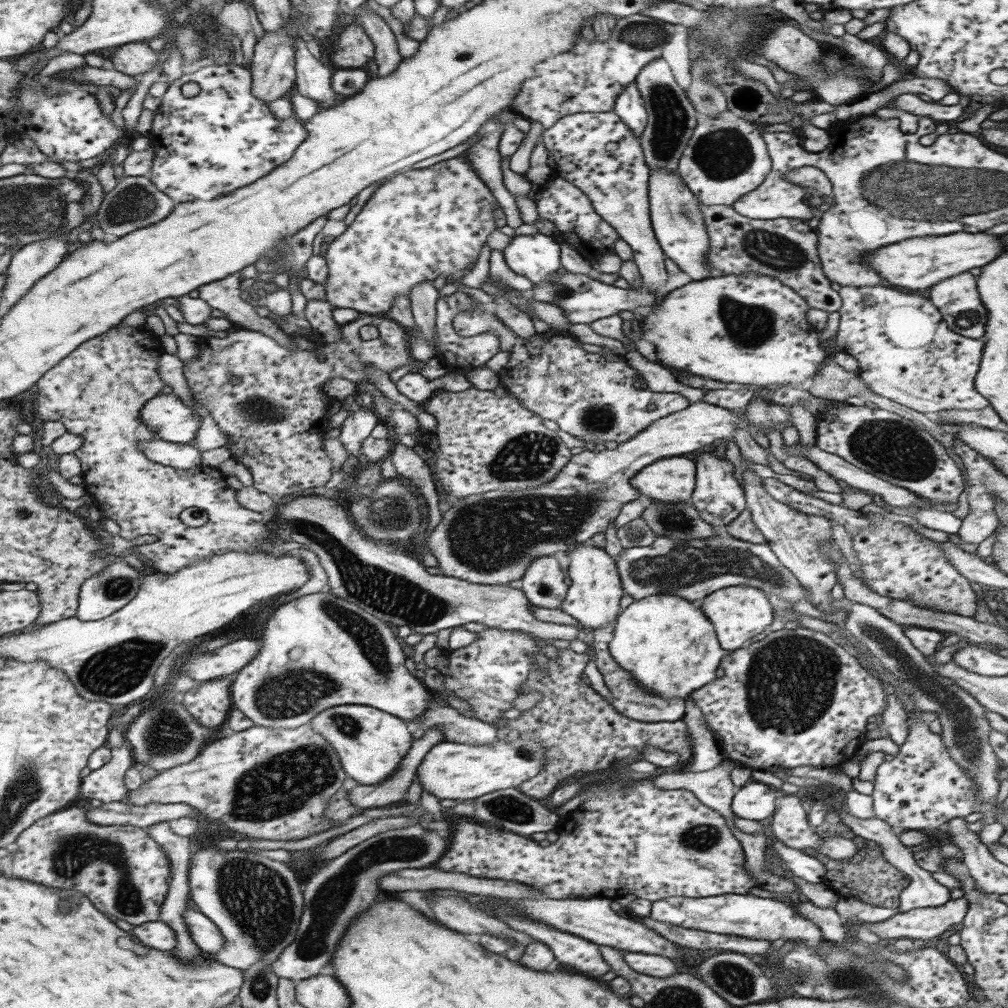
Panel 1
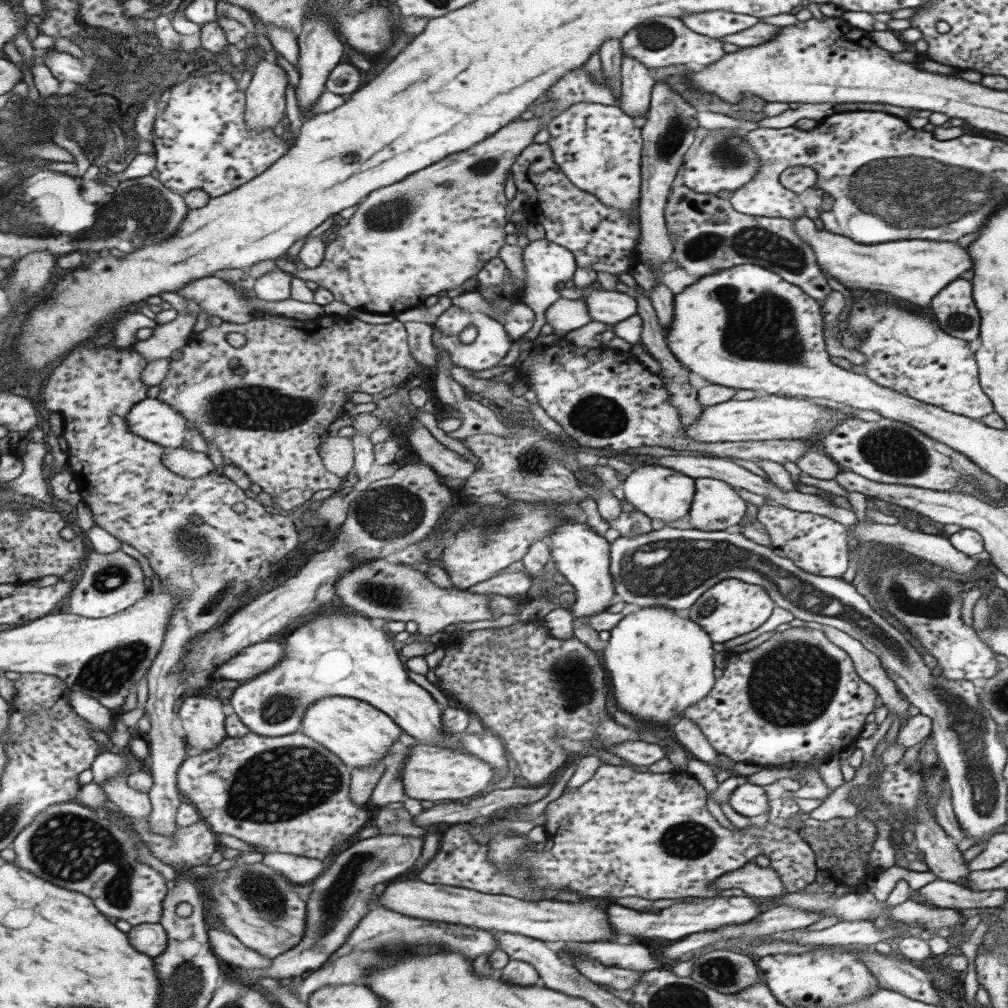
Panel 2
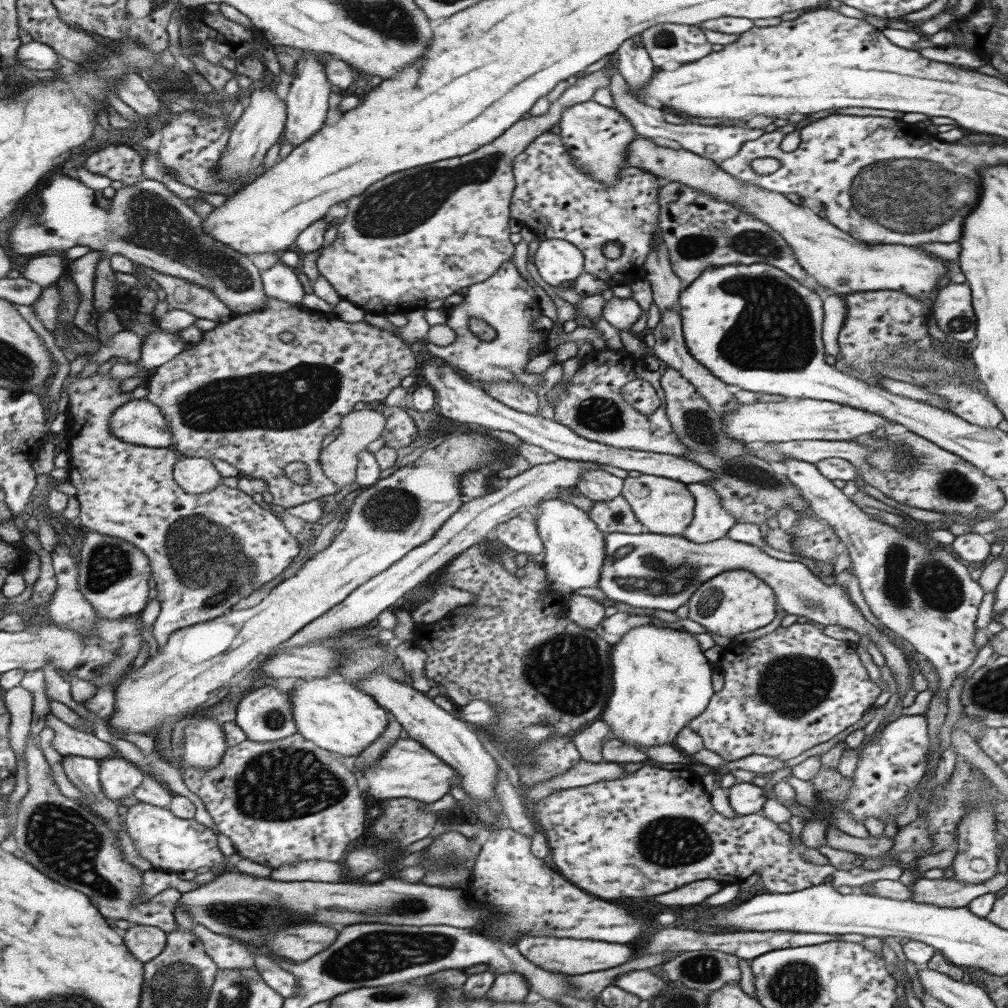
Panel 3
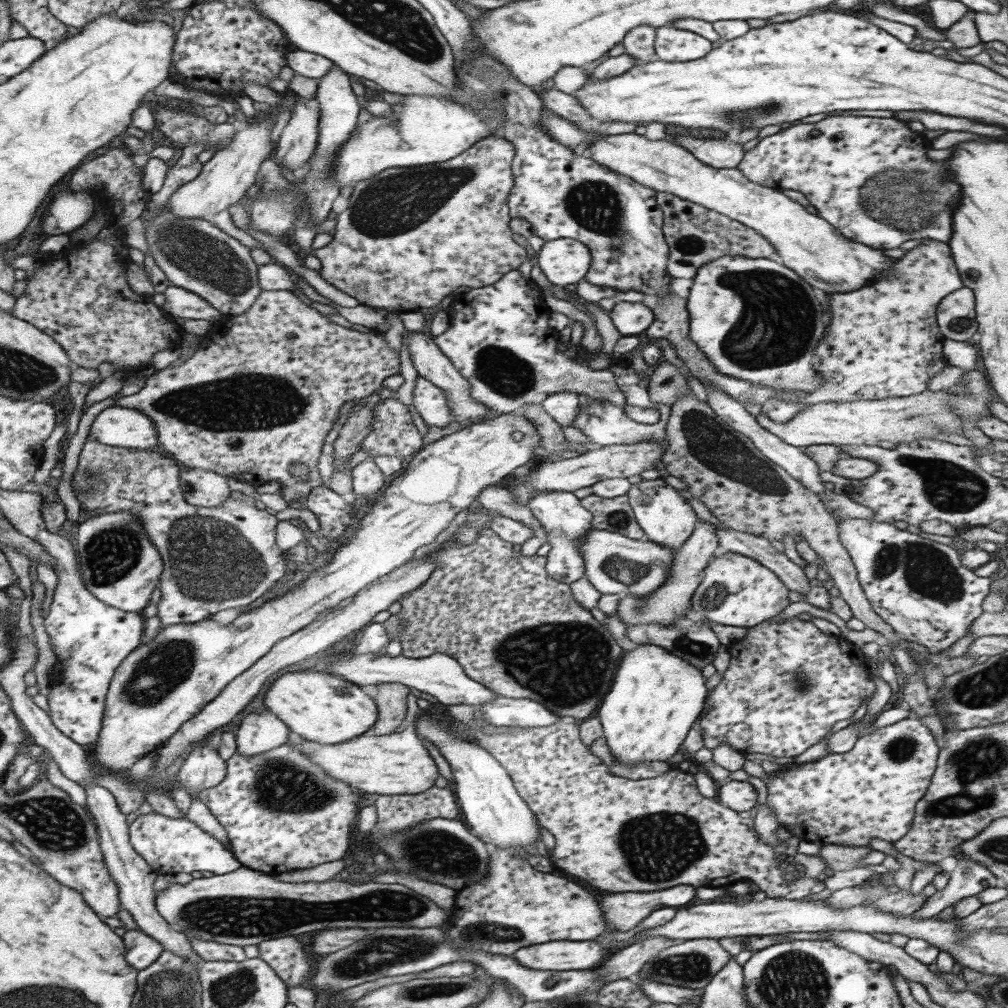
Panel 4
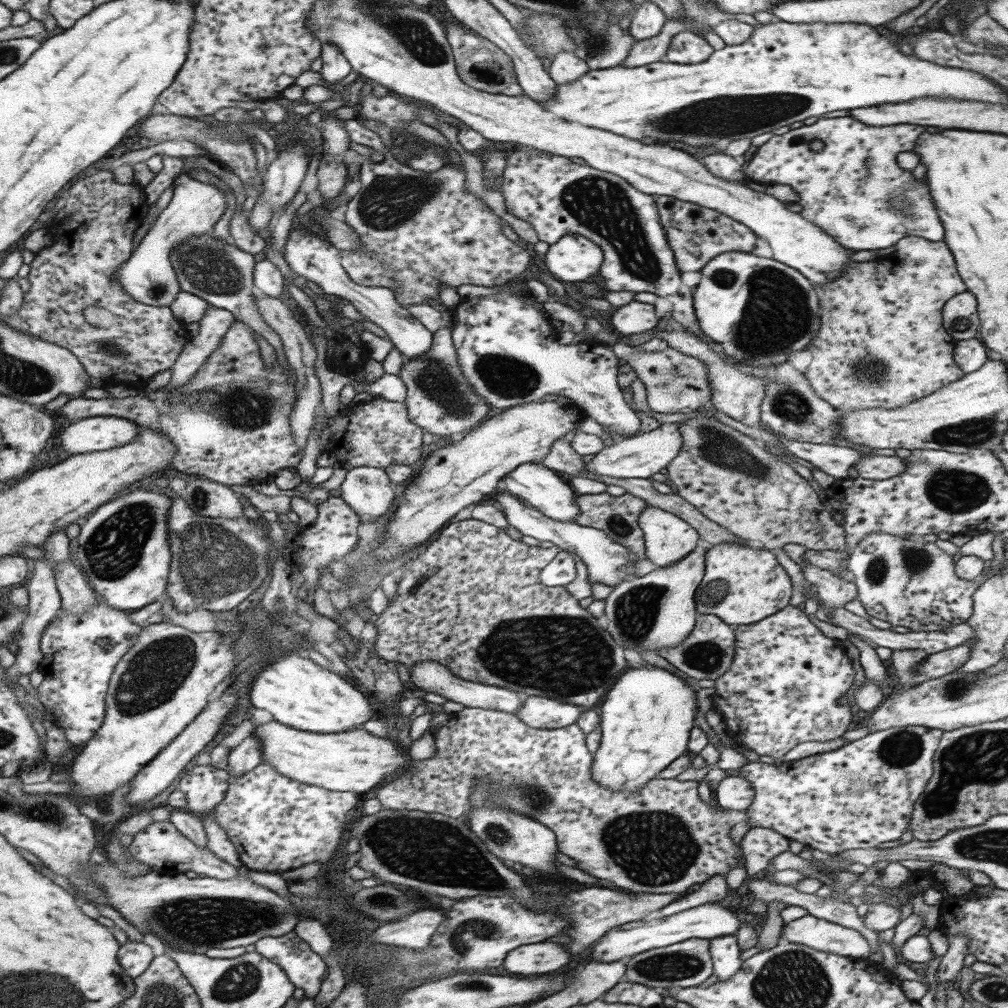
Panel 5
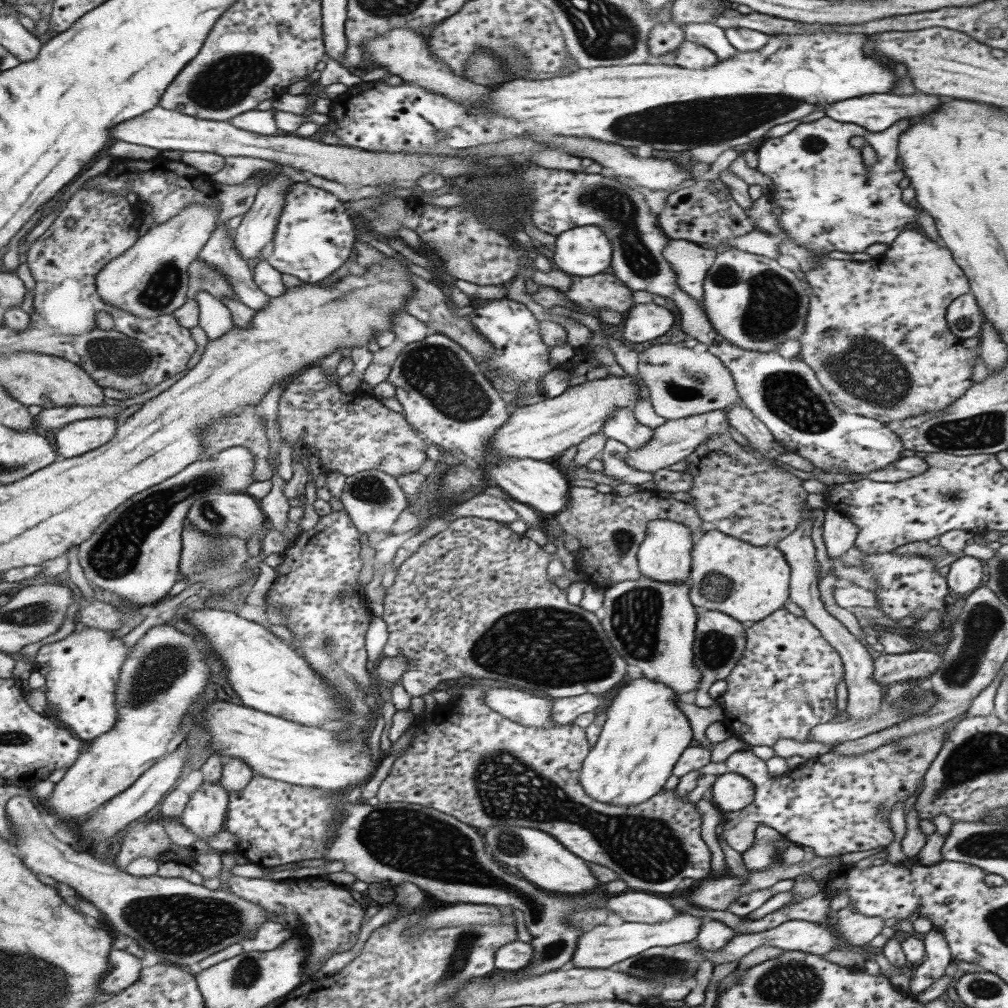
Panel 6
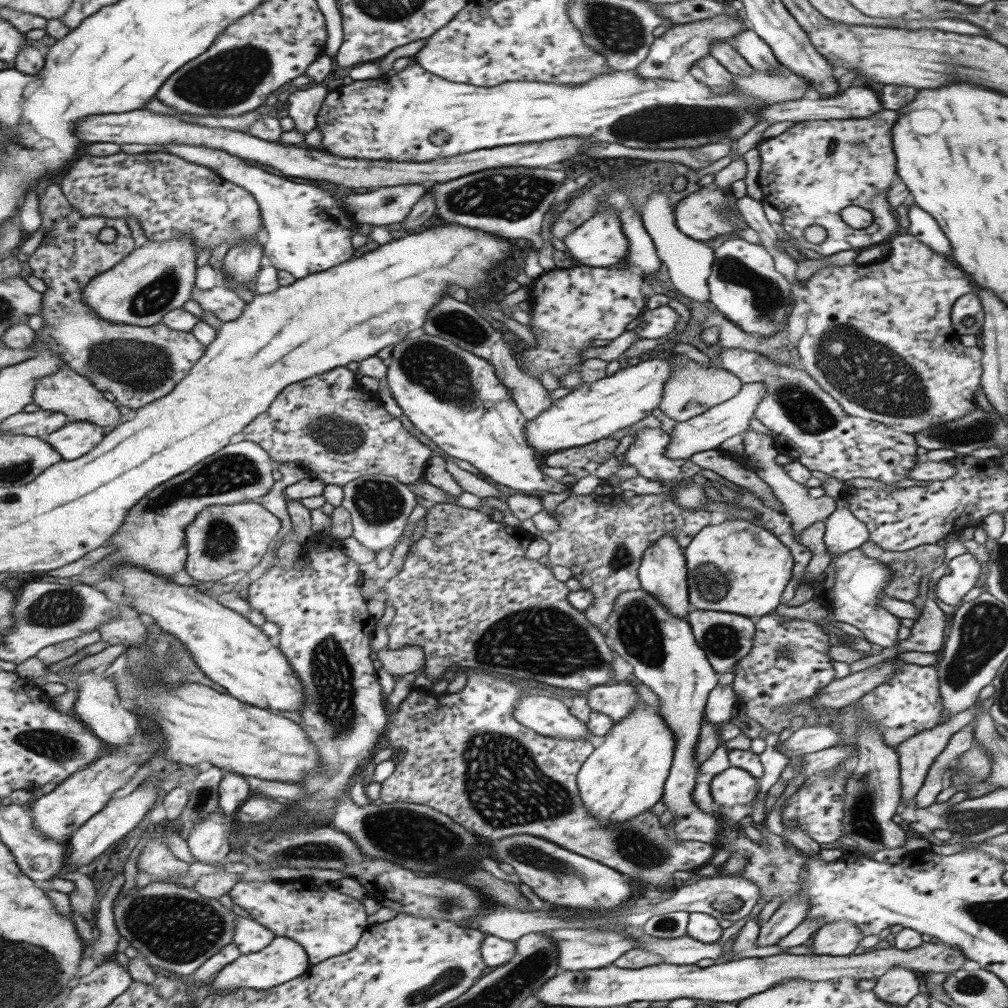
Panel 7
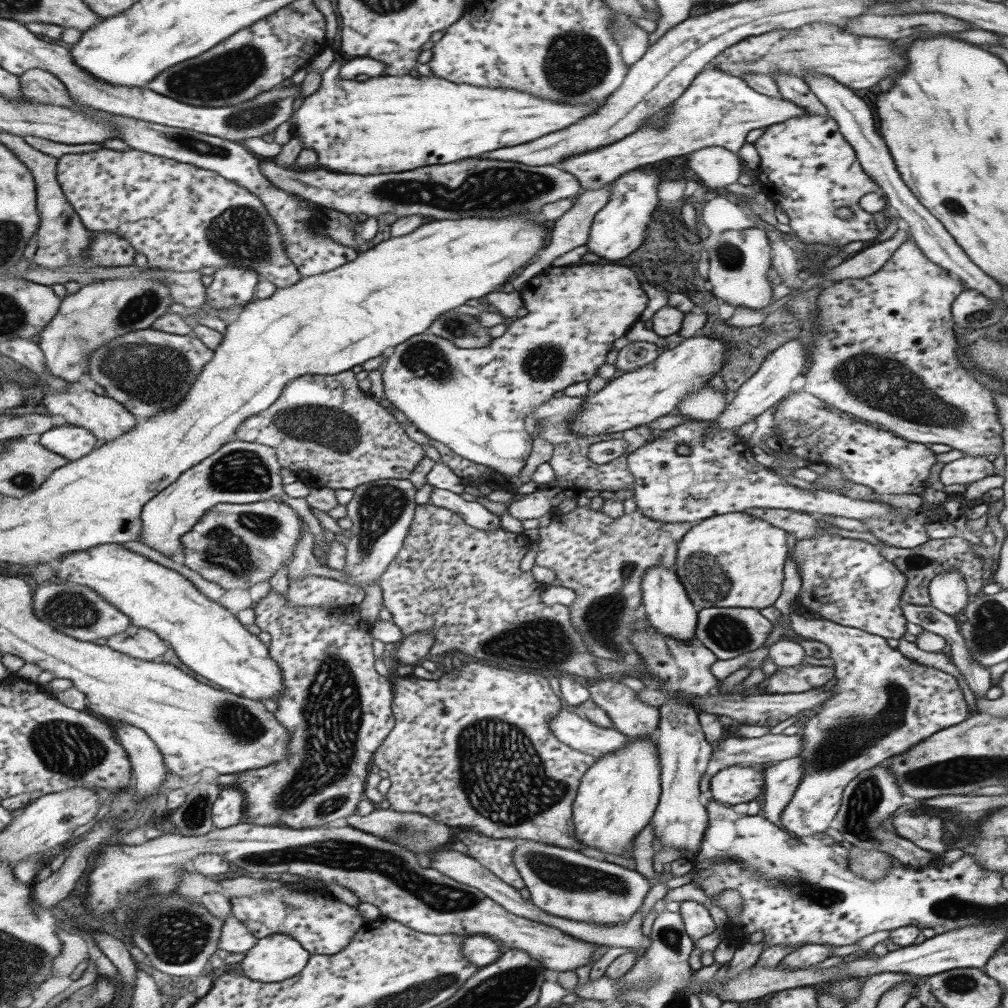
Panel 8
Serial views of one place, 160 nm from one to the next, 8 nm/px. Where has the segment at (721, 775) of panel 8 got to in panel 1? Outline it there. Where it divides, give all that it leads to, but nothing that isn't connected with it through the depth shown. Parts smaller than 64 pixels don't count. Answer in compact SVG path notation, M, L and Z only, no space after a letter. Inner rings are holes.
M749 783L739 787L730 802L732 813L739 818L764 820L775 810L775 790L763 783Z

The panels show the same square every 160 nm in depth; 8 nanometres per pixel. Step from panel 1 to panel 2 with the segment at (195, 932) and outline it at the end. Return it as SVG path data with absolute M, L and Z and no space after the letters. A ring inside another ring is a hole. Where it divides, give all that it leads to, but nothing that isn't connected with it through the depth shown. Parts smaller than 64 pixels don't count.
M217 928L209 929L209 943L213 952L224 963L231 964L237 968L243 969L267 969L273 965L273 959L261 956L253 948L245 946L239 938L227 932L221 932Z

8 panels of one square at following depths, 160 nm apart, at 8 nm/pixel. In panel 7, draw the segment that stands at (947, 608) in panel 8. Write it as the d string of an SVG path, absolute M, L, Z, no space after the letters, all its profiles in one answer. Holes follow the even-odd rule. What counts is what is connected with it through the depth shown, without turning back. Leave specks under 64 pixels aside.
M965 553L951 558L947 562L945 573L937 580L935 597L943 604L955 607L975 587L982 569L972 554Z

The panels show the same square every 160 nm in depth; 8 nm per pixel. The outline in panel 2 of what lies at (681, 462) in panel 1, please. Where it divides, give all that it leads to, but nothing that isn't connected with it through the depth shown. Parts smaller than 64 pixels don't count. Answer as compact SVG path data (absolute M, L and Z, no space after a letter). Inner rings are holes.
M653 464L638 467L623 480L623 486L621 486L625 500L633 505L635 511L643 513L649 520L663 521L665 525L688 514L694 493L693 479L685 477L683 473Z

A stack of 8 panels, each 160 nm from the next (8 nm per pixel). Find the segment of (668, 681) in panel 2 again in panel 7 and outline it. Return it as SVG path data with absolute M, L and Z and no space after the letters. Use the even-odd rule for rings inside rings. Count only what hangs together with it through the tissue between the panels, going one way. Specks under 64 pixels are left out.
M642 702L637 706L634 706L634 709L629 714L625 715L625 719L619 721L619 723L613 723L610 731L603 735L603 743L592 750L592 753L583 761L583 764L580 766L580 769L576 774L576 787L578 790L578 795L580 801L582 802L583 808L586 810L586 813L590 814L595 820L598 820L598 822L626 822L626 820L636 818L638 814L647 811L648 808L651 808L655 804L655 802L659 802L660 798L662 797L662 788L666 776L668 775L668 770L670 769L673 749L674 738L672 732L667 729L665 721L661 721L661 717L659 717L655 709L649 708Z

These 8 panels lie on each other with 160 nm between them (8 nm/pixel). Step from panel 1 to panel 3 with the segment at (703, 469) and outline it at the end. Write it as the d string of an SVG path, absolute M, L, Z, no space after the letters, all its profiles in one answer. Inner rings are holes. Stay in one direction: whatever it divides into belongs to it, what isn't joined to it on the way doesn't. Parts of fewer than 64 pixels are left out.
M702 483L685 484L685 489L694 498L694 508L691 523L682 532L682 537L703 544L726 536L727 530L736 523L721 507L715 491Z

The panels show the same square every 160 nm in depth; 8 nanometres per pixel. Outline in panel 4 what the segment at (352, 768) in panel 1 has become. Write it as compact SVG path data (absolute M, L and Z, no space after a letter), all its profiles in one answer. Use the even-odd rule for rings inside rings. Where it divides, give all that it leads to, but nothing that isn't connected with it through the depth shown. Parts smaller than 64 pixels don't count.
M320 667L291 671L274 678L263 699L264 706L292 730L299 739L337 744L363 735L375 722L377 710L369 696L365 696L351 681L335 678Z

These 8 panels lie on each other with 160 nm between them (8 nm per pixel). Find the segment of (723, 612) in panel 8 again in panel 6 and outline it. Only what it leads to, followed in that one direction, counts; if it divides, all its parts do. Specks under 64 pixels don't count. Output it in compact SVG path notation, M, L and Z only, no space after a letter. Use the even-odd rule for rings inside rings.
M696 608L692 653L694 665L701 671L701 676L695 690L695 706L707 708L717 701L707 695L707 689L715 680L723 680L730 673L733 665L741 658L745 641L745 625L742 622L716 610Z

